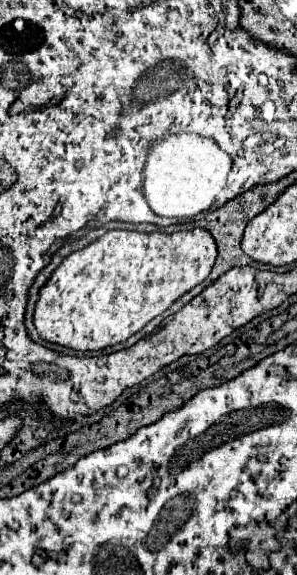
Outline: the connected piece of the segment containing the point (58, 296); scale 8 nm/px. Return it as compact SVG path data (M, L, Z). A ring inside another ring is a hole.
M202 228L186 232L126 232L110 230L94 244L72 252L40 290L34 312L34 324L44 340L68 346L72 350L102 350L128 340L152 318L166 312L182 294L204 282L216 262L216 244Z

